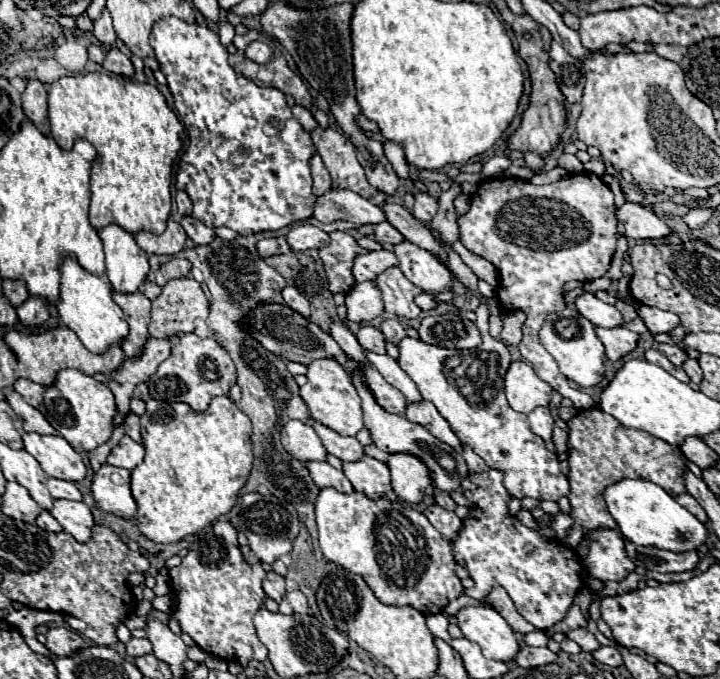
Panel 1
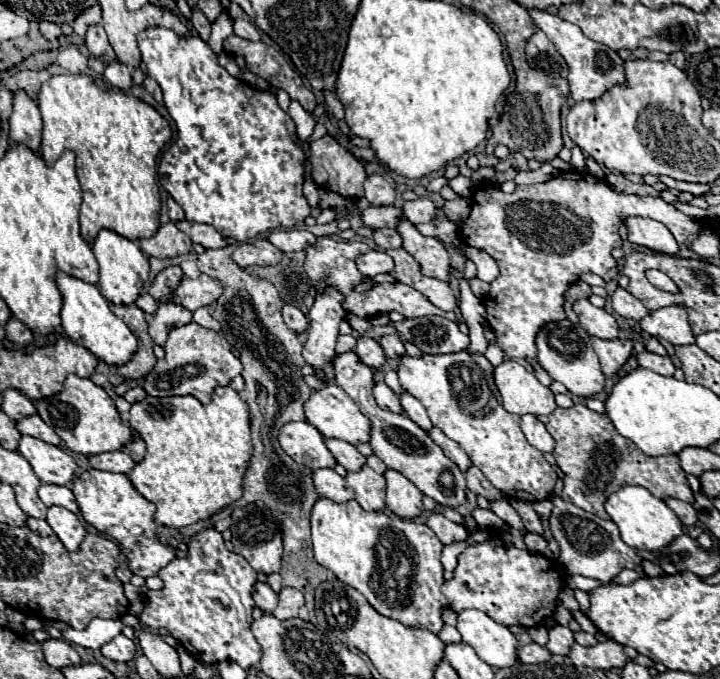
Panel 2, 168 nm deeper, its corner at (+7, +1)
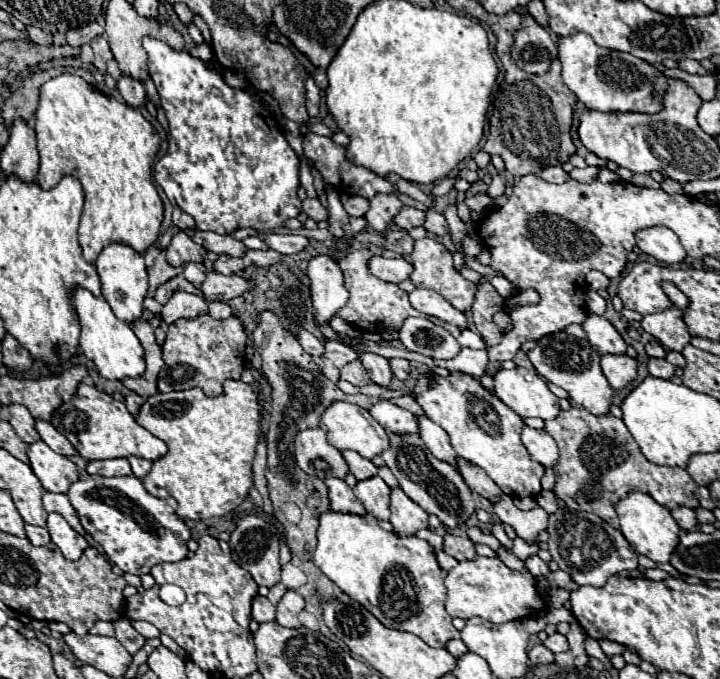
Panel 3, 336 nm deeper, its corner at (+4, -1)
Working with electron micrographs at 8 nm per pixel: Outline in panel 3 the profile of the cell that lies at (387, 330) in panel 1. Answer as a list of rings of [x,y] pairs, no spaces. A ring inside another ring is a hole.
[[[390,359],[390,367],[392,367],[392,373],[396,379],[406,381],[406,377],[410,373],[410,363],[406,359]]]

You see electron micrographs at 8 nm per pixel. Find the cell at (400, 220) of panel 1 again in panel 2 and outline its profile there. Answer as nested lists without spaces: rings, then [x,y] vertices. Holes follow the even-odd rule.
[[[401,219],[397,231],[403,239],[403,247],[417,259],[421,271],[429,277],[437,277],[441,281],[449,279],[449,253],[445,245],[433,237],[423,237],[415,225],[407,219]]]

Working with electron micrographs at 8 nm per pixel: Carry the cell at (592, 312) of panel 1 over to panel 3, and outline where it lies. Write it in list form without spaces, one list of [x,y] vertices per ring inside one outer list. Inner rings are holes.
[[[590,313],[582,329],[586,331],[590,345],[600,355],[624,355],[626,353],[624,339],[620,337],[620,333],[614,329],[614,325],[608,319]]]

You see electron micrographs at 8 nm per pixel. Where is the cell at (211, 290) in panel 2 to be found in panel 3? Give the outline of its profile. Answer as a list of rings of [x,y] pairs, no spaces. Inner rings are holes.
[[[208,273],[206,281],[202,283],[202,293],[206,299],[212,301],[230,301],[234,297],[244,295],[246,291],[252,291],[254,283],[242,275],[218,275],[218,273]]]

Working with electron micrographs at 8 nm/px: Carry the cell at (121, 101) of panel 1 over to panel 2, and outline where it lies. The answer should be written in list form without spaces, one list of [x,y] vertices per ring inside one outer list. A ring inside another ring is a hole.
[[[55,75],[41,85],[37,105],[43,117],[41,157],[47,165],[55,163],[63,151],[71,149],[77,155],[77,177],[83,189],[81,203],[81,237],[93,243],[101,229],[111,229],[131,241],[153,237],[159,229],[159,185],[157,185],[157,157],[173,137],[167,119],[149,103],[123,93],[115,87],[99,87],[91,75]]]

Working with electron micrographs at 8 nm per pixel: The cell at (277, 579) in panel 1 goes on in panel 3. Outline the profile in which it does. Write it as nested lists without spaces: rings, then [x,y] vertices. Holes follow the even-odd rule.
[[[256,595],[252,601],[252,619],[256,623],[268,623],[274,621],[274,617],[276,617],[276,607],[268,601],[268,597]]]

